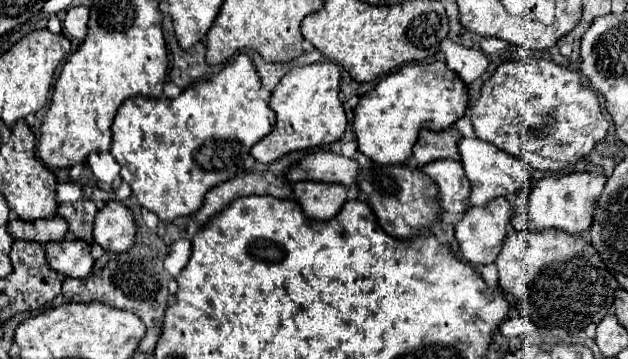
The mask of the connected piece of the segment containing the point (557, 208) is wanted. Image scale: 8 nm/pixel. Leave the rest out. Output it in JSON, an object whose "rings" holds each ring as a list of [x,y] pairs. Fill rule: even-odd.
{"rings":[[[570,172],[564,176],[544,176],[530,188],[530,208],[526,214],[528,230],[560,228],[570,234],[584,234],[592,226],[592,208],[596,206],[596,196],[600,196],[606,184],[606,176],[598,172]]]}

